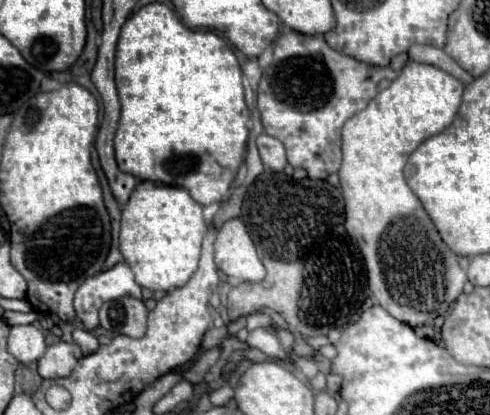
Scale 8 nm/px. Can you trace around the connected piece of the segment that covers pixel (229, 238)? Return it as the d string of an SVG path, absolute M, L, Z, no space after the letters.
M240 218L224 222L218 230L214 240L214 260L226 276L234 276L242 282L260 282L266 276L254 242Z

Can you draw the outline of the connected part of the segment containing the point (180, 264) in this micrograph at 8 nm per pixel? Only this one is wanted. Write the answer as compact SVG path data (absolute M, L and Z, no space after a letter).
M140 182L122 210L120 252L142 288L168 292L184 286L196 272L206 232L202 206L192 200L186 188Z

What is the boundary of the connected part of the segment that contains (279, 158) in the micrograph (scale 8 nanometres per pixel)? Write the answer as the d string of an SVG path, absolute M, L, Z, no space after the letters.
M260 134L258 140L258 152L260 152L260 158L264 162L266 168L274 170L274 172L280 172L284 170L286 166L286 150L284 150L284 144L268 134Z

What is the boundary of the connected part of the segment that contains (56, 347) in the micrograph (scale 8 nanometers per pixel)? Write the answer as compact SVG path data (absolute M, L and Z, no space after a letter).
M58 342L46 348L44 356L38 360L38 374L42 378L62 378L72 372L76 366L76 358L72 352L72 344Z

